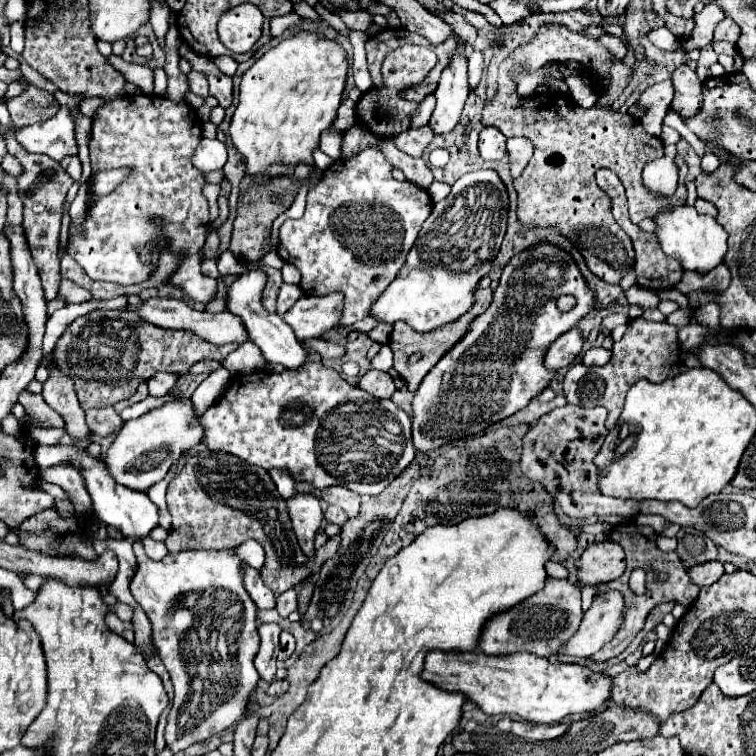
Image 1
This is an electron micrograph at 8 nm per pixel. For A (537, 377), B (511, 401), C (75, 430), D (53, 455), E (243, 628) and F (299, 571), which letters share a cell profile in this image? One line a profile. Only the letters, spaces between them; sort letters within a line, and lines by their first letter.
A B
C
D
E
F

